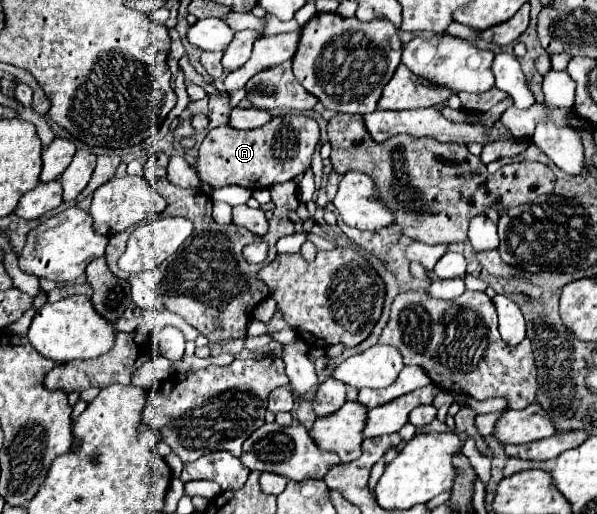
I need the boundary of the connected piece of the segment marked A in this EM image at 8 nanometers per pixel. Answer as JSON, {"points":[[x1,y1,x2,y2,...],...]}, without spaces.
{"points":[[306,115,272,117,262,127,242,131,232,129,230,125,222,125,210,129,204,137,194,169,196,175,212,187,240,185,252,191,268,189,276,183,286,183,302,175,312,163,312,155,318,141,320,127,312,117]]}

